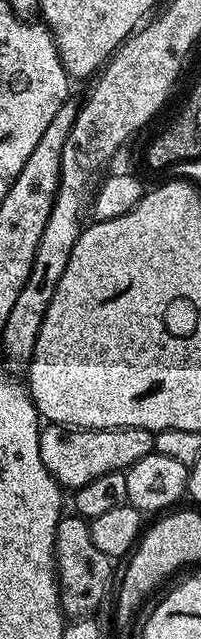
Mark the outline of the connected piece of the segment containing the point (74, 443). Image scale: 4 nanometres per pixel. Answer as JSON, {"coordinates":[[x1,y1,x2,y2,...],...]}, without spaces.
{"coordinates":[[46,423,41,429,39,450,49,473,65,490,87,486,95,478,108,472,120,472,136,460,154,451,154,433,142,428,94,428,78,430,63,424]]}

